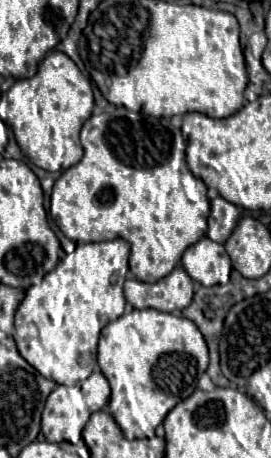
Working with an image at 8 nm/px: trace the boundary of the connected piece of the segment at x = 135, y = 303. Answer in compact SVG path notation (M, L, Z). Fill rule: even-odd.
M177 266L155 284L141 280L125 282L125 298L133 308L155 308L161 312L181 312L193 300L193 280L185 268Z

